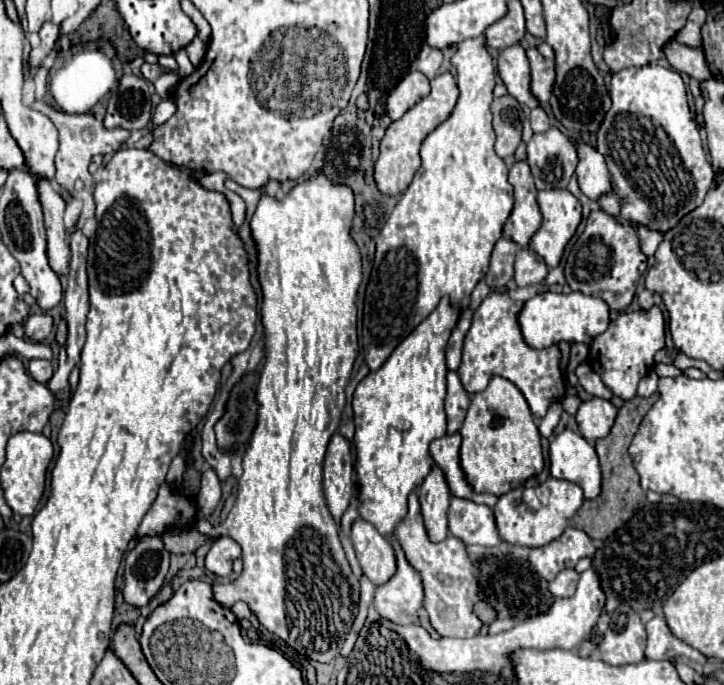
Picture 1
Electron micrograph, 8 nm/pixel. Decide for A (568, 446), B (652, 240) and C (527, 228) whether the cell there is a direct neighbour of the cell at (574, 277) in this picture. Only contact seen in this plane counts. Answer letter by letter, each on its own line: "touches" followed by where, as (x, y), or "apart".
A: apart
B: touches (639, 242)
C: apart

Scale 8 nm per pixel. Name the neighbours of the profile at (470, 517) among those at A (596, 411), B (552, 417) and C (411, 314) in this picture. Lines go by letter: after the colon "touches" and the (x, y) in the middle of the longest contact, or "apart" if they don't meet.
A: apart
B: apart
C: apart

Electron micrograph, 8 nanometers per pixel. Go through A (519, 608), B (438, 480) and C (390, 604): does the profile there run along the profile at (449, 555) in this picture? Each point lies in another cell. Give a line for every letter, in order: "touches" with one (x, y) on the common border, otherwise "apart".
A: touches (476, 581)
B: touches (423, 522)
C: touches (412, 566)

